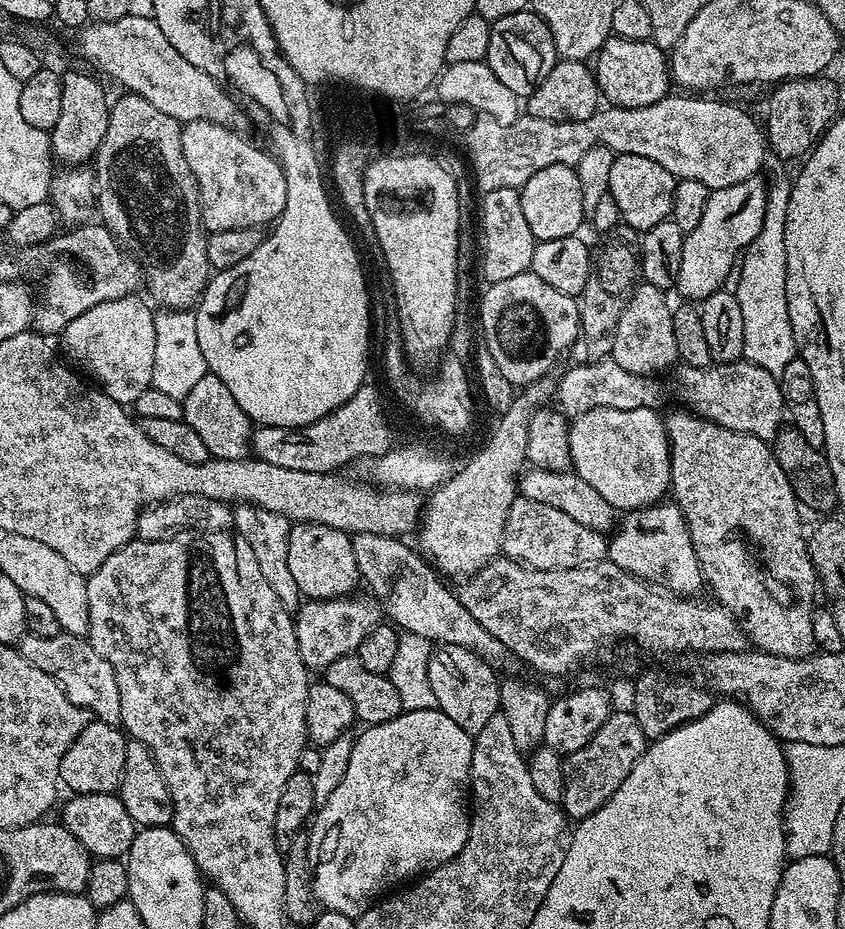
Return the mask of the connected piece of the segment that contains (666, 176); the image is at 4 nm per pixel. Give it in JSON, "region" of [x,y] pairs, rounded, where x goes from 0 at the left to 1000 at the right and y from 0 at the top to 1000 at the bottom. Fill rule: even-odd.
{"region":[[[729,166],[722,179],[720,210],[727,213],[727,217],[731,217],[735,238],[740,242],[744,241],[749,251],[761,252],[779,243],[779,239],[794,234],[800,195],[788,179],[779,179],[779,174],[760,170],[760,166]]]}

